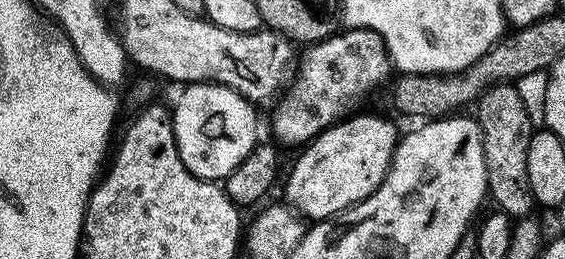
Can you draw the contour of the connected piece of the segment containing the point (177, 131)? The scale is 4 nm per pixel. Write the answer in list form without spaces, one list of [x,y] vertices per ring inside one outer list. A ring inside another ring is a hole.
[[[192,83],[185,88],[186,91],[178,99],[178,104],[173,104],[172,114],[174,117],[174,136],[178,142],[178,152],[184,161],[184,165],[194,175],[199,175],[202,179],[212,179],[215,181],[225,180],[228,173],[232,173],[232,169],[236,169],[236,165],[240,165],[240,161],[244,161],[244,157],[248,157],[248,153],[254,148],[258,135],[258,119],[254,116],[255,108],[247,99],[237,95],[232,89],[221,87],[218,83]]]

